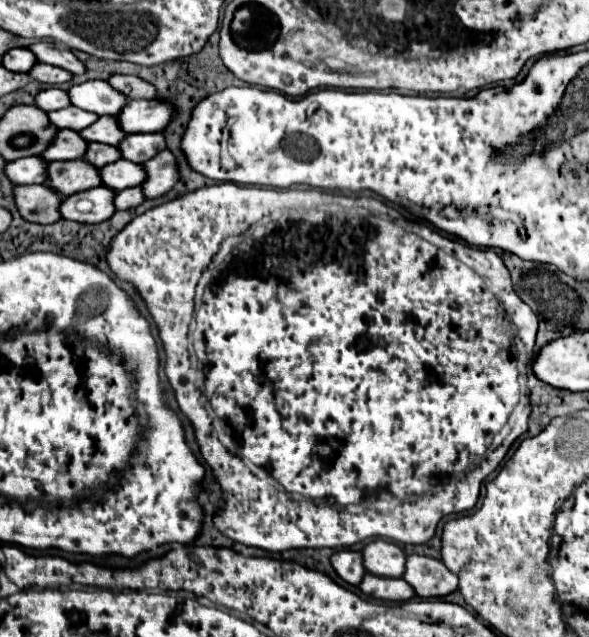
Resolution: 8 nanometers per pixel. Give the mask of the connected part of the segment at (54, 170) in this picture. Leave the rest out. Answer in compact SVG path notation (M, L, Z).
M79 158L69 162L49 162L49 184L65 196L101 186L101 172L91 162Z

